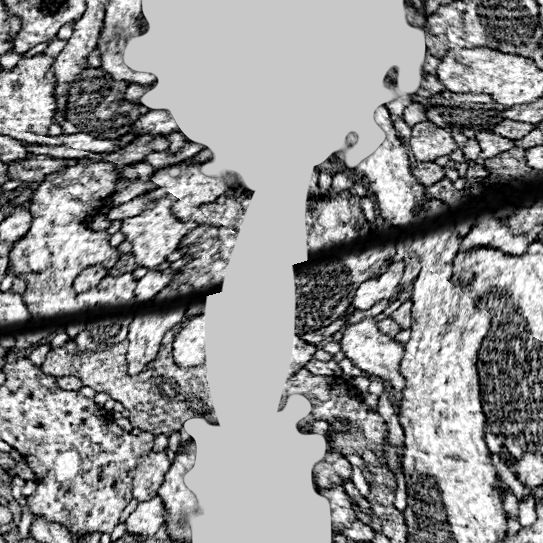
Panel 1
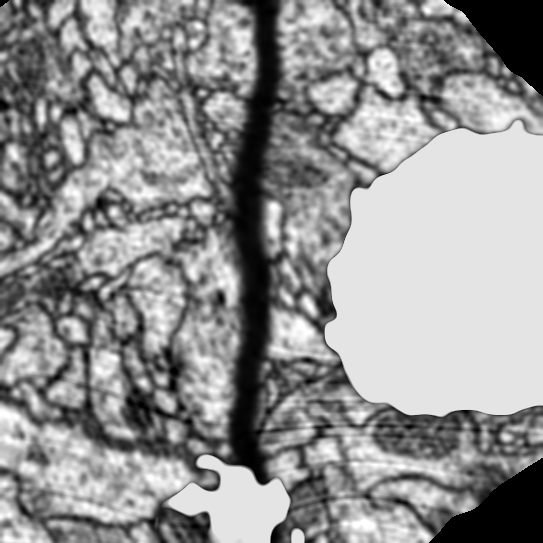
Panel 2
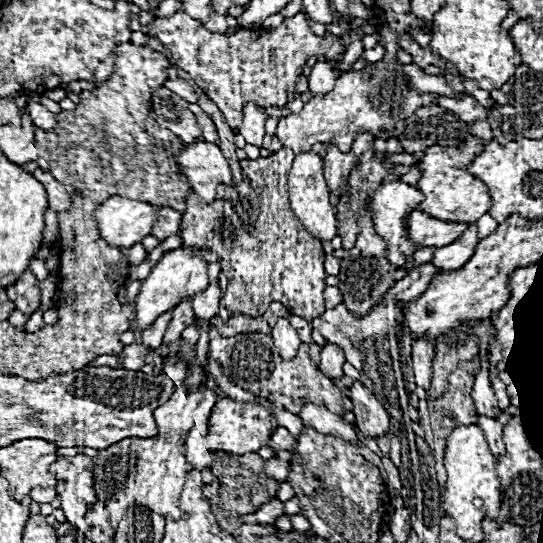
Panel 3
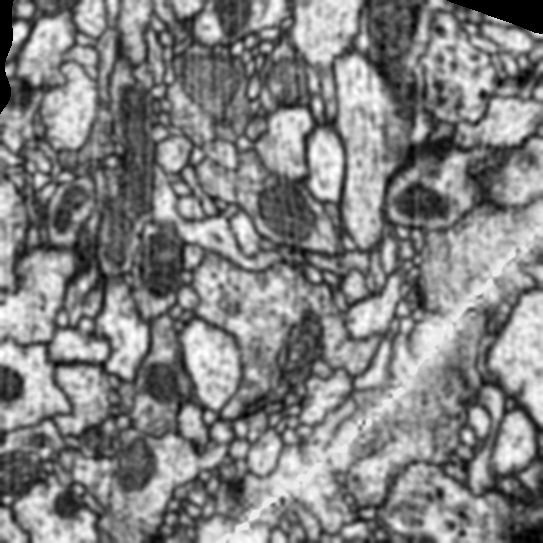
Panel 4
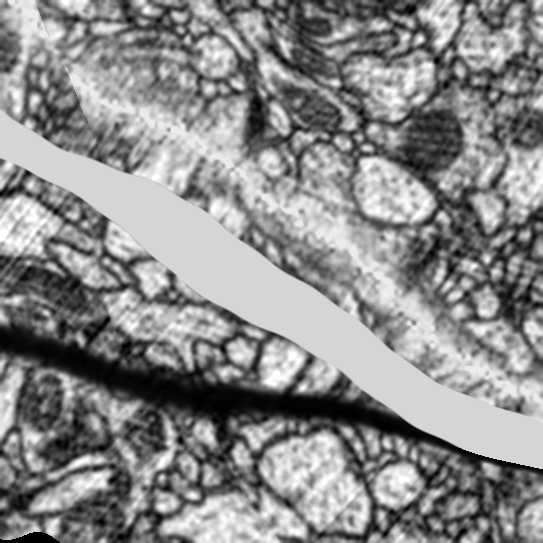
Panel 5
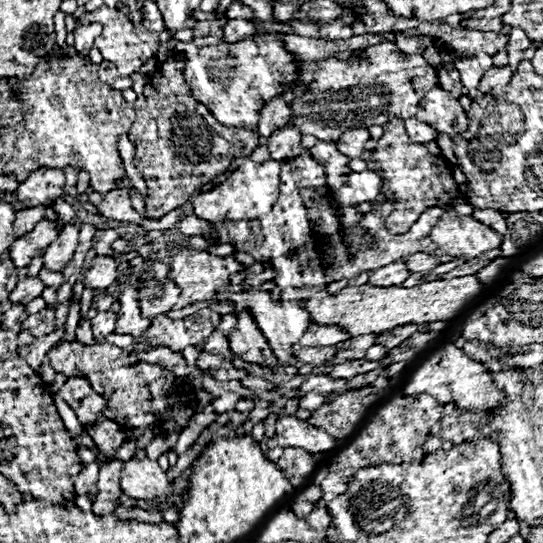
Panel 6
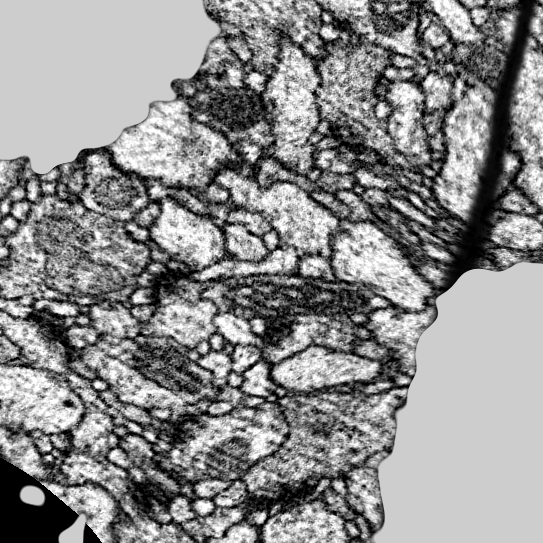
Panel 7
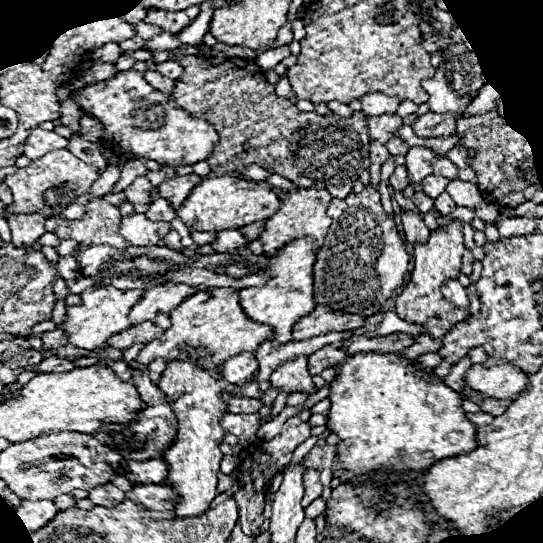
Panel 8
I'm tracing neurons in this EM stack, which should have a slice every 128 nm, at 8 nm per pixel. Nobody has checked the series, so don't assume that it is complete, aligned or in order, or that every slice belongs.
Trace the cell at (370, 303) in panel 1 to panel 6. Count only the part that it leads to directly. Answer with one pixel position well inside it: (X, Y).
(319, 335)

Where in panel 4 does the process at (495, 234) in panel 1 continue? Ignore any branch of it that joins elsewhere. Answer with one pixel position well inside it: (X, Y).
(326, 166)

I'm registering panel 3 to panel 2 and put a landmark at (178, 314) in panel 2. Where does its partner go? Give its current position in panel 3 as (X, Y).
(302, 209)

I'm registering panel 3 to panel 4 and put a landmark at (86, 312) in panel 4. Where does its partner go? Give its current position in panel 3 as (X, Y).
(446, 250)

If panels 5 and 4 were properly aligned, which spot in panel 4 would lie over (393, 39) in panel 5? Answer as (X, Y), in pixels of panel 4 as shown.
(76, 312)

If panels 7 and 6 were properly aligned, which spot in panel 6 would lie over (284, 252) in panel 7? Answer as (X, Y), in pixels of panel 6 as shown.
(345, 275)

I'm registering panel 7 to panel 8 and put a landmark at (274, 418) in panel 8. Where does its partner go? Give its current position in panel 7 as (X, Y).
(377, 165)

